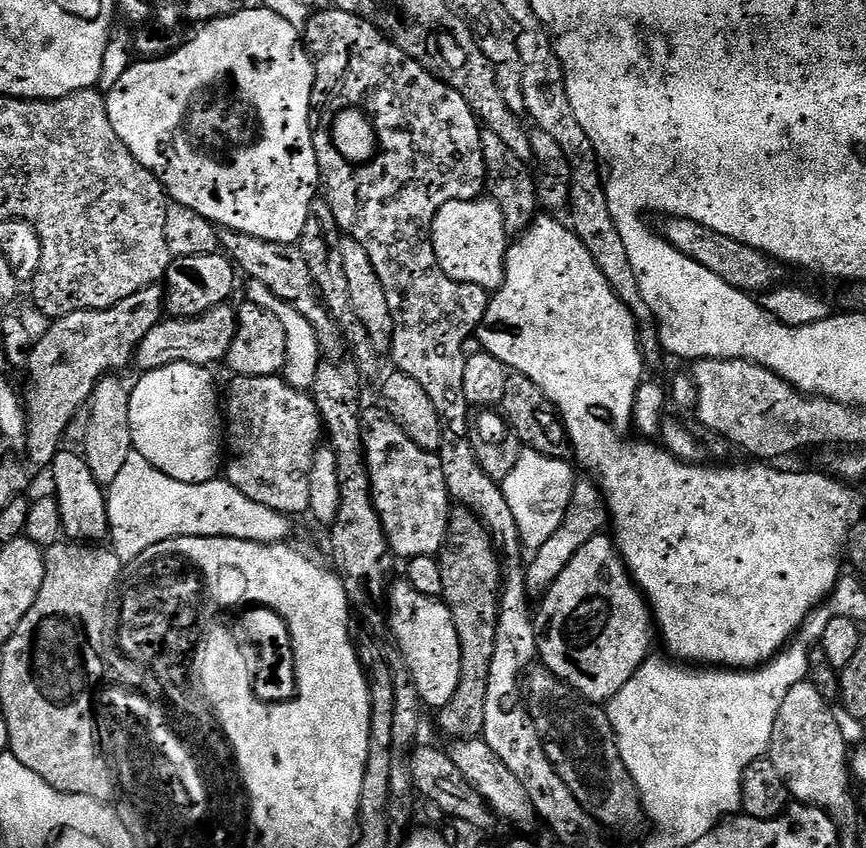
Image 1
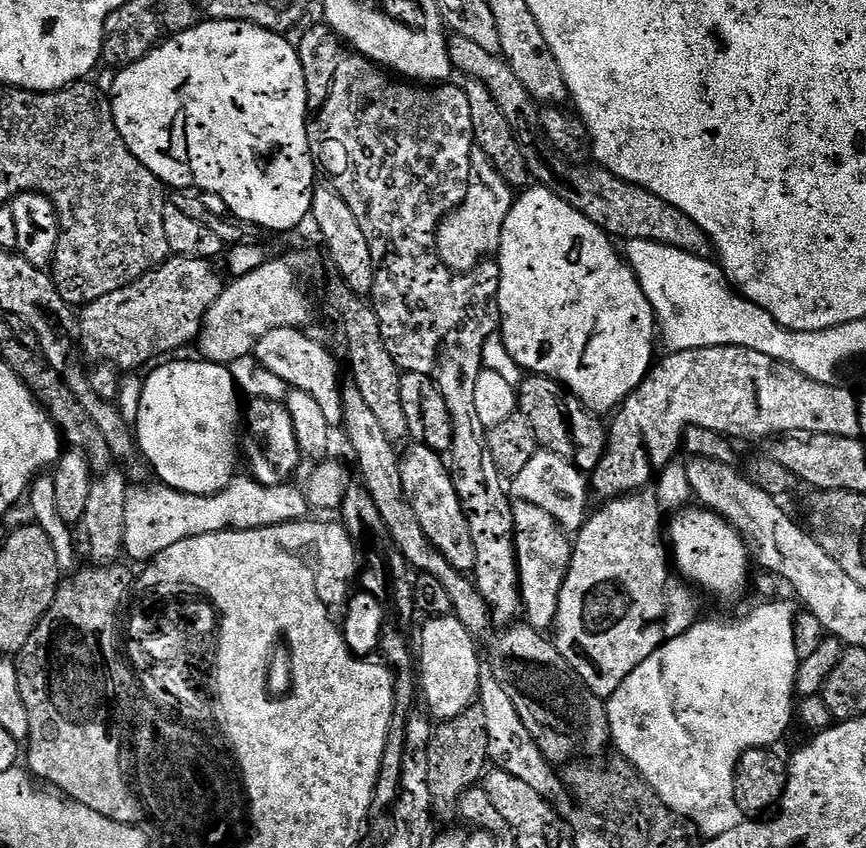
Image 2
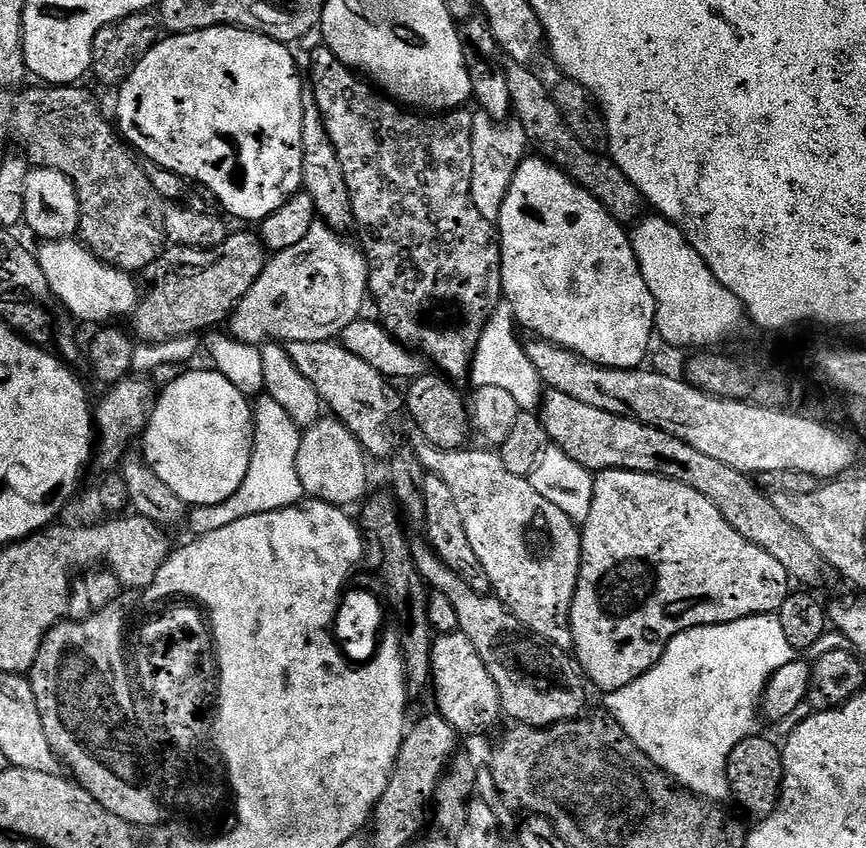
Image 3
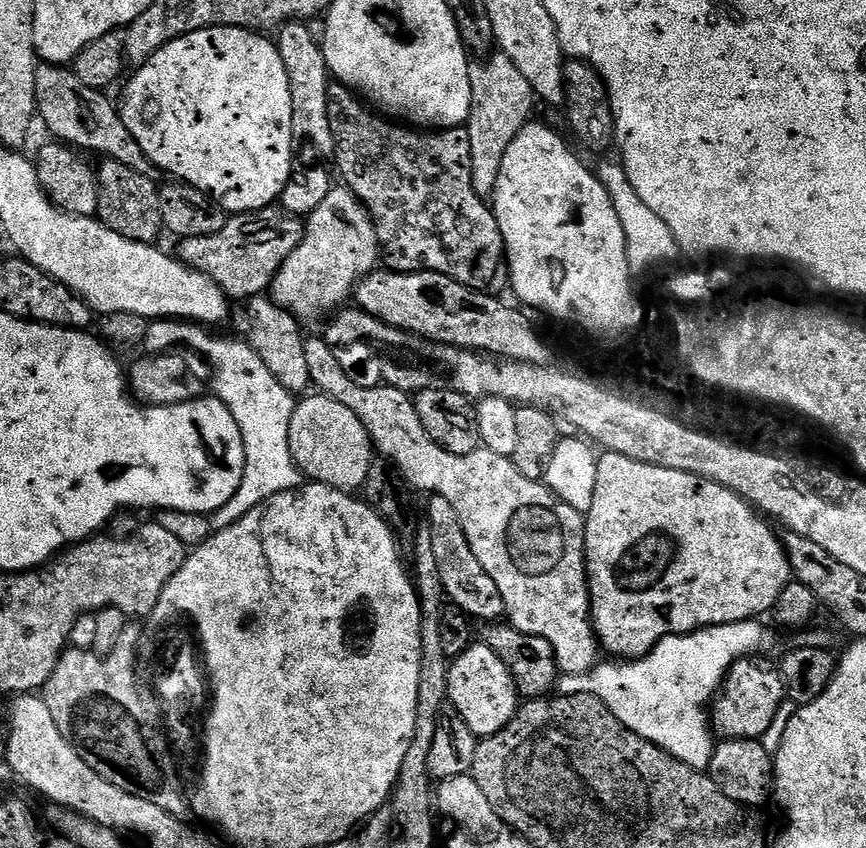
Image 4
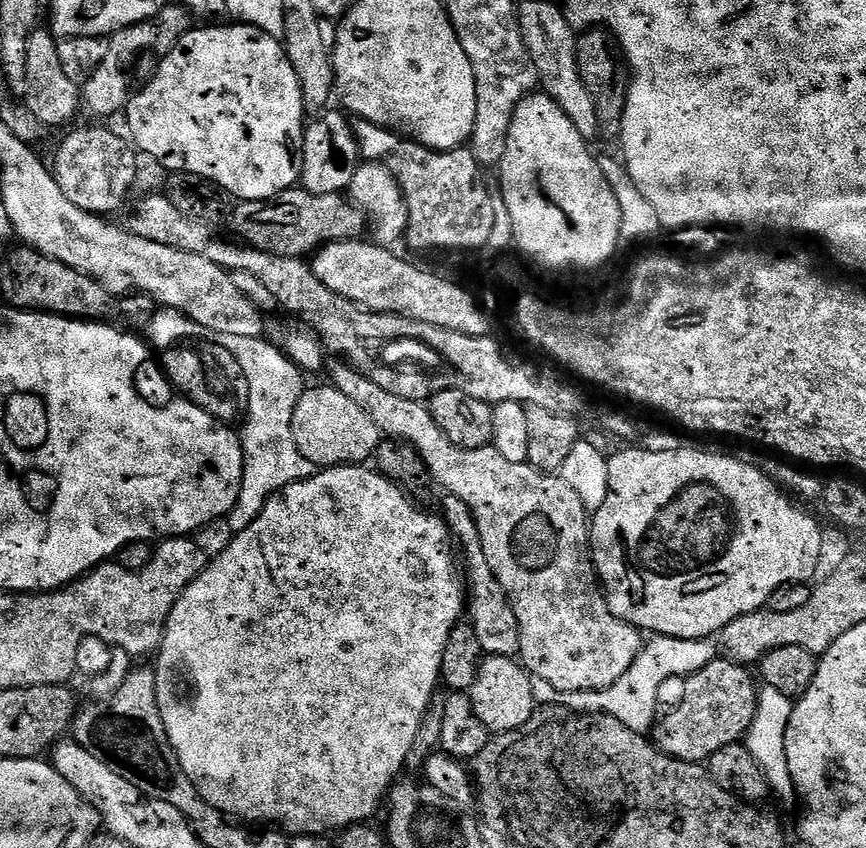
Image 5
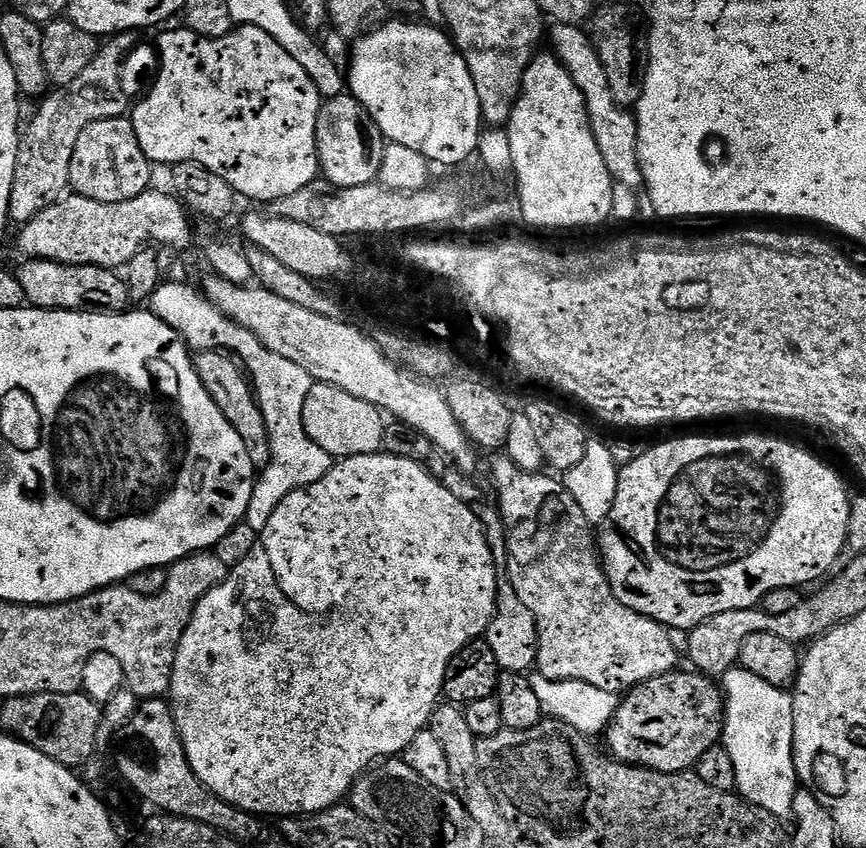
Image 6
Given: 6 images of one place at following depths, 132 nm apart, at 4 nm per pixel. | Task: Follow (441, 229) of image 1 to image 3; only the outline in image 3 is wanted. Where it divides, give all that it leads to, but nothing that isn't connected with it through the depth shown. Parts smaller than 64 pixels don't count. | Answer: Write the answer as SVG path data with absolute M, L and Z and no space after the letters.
M483 114L473 115L472 118L472 197L474 206L478 206L478 214L484 220L499 221L502 202L506 202L506 194L510 190L510 182L520 169L520 164L526 158L524 152L530 148L526 130L519 120L512 118L507 122L493 120Z

